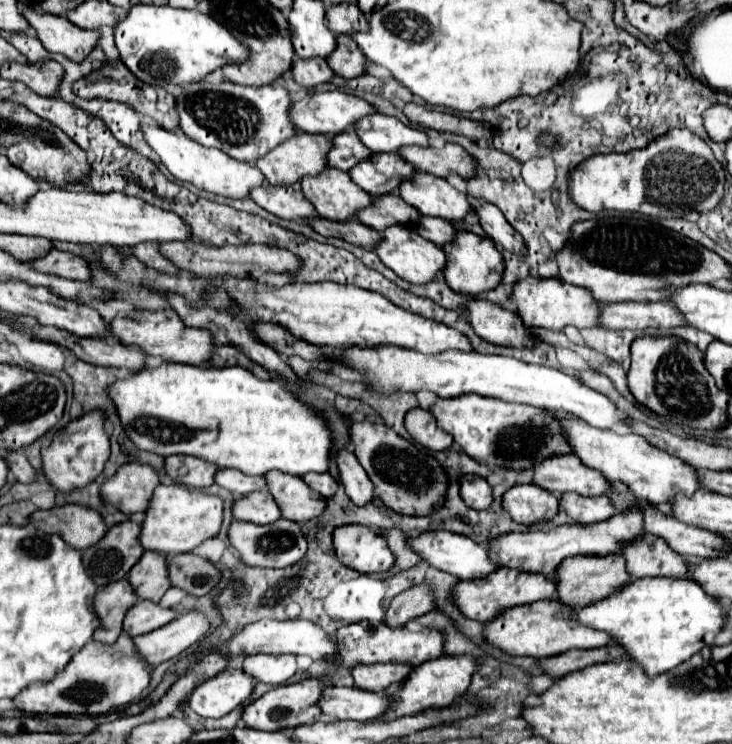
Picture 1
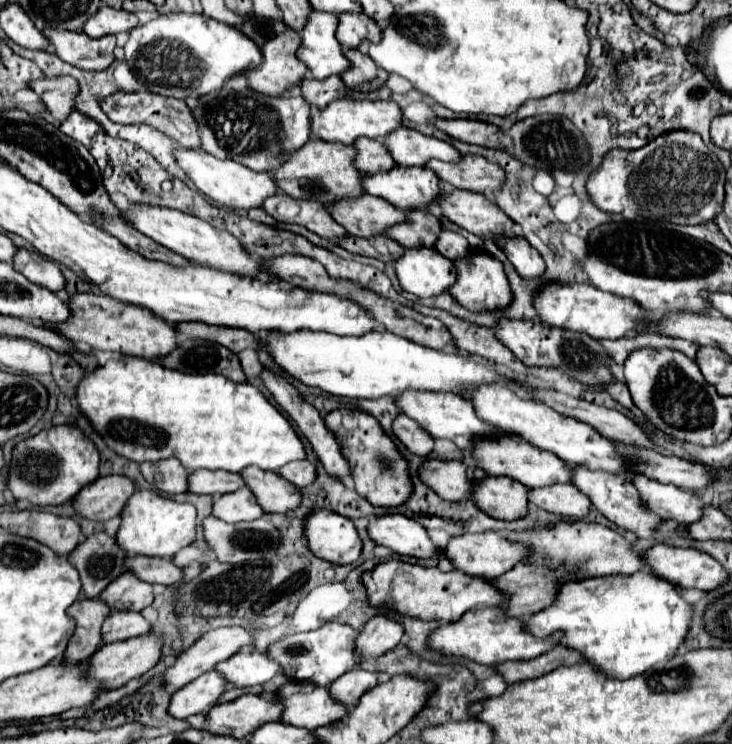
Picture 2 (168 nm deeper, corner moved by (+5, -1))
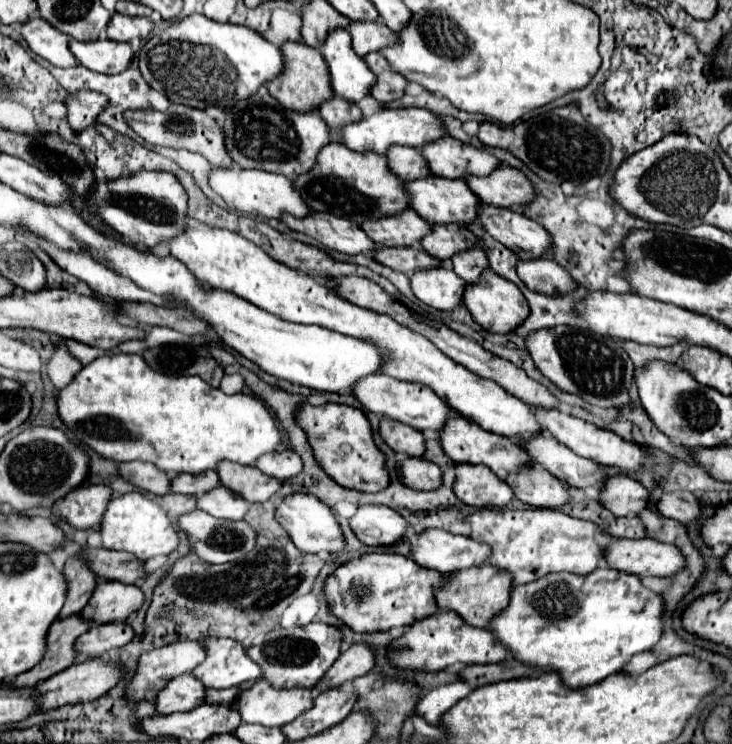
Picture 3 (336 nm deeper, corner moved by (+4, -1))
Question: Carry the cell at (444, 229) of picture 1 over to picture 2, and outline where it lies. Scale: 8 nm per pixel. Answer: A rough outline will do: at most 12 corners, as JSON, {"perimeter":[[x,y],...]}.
{"perimeter":[[444,228],[434,248],[450,260],[468,254],[460,232]]}

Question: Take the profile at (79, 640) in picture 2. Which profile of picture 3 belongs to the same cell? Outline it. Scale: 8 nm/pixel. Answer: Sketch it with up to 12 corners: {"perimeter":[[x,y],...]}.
{"perimeter":[[79,614],[55,620],[47,654],[15,686],[35,686],[75,662],[73,642],[89,622]]}

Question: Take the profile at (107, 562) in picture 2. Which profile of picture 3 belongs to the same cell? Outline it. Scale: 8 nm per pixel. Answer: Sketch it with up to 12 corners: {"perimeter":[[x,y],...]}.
{"perimeter":[[81,556],[67,558],[67,598],[59,618],[79,614],[97,578]]}

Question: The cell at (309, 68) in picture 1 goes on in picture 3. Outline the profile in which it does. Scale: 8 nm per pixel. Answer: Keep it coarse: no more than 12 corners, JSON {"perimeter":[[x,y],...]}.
{"perimeter":[[339,96],[323,102],[319,114],[335,132],[363,118],[359,106]]}

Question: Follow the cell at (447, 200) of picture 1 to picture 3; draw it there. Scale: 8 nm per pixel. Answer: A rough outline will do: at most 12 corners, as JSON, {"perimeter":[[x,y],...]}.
{"perimeter":[[481,204],[479,222],[529,260],[553,246],[543,226],[511,208]]}

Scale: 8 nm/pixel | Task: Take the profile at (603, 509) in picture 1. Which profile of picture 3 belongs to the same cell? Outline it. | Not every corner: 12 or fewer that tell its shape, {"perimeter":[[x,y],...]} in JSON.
{"perimeter":[[541,466],[505,482],[529,508],[555,508],[567,486]]}

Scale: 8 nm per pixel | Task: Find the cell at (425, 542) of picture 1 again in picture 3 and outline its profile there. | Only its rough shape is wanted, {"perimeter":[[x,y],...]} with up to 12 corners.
{"perimeter":[[363,504],[349,518],[367,546],[389,546],[407,522],[389,506]]}

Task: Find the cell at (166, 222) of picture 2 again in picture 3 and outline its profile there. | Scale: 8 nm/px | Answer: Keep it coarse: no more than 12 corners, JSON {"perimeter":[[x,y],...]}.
{"perimeter":[[195,222],[169,250],[277,318],[391,350],[381,374],[431,388],[511,440],[531,406],[421,334],[363,310],[235,232]]}

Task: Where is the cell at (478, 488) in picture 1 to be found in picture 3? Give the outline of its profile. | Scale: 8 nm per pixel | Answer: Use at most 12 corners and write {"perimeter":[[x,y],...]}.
{"perimeter":[[423,458],[399,462],[401,482],[435,490],[443,482],[437,464]]}

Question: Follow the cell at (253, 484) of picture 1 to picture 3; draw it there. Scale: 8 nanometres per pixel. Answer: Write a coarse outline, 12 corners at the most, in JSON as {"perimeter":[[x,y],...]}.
{"perimeter":[[215,470],[177,474],[171,492],[203,496],[219,486]]}

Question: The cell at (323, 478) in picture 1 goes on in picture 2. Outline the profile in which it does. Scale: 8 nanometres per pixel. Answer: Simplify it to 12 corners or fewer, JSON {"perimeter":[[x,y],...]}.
{"perimeter":[[308,460],[290,462],[278,470],[294,486],[310,486],[316,466]]}

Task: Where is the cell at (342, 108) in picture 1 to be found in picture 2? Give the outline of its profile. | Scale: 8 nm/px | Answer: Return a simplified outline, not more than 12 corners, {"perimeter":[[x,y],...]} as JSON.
{"perimeter":[[334,100],[310,116],[314,138],[350,144],[402,124],[394,102]]}

